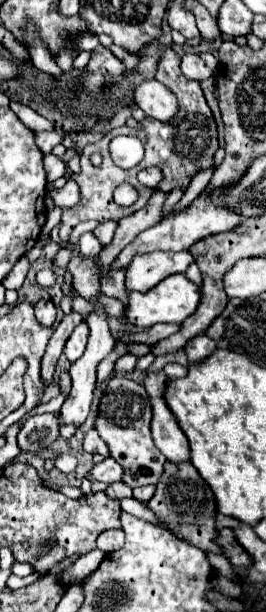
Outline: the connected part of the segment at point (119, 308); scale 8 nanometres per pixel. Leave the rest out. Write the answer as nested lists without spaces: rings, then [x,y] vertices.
[[[101,293],[101,296],[99,296],[99,301],[103,304],[103,306],[105,306],[109,316],[117,318],[123,316],[126,305],[119,299],[107,297]]]

